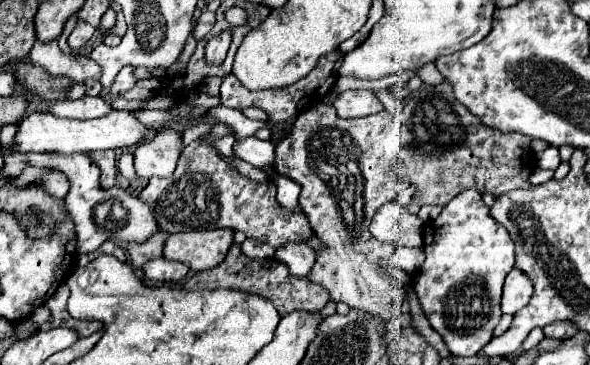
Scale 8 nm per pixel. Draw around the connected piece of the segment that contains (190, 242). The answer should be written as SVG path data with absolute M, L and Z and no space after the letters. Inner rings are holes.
M193 230L169 234L163 256L185 262L195 272L215 268L221 264L233 244L235 230Z

